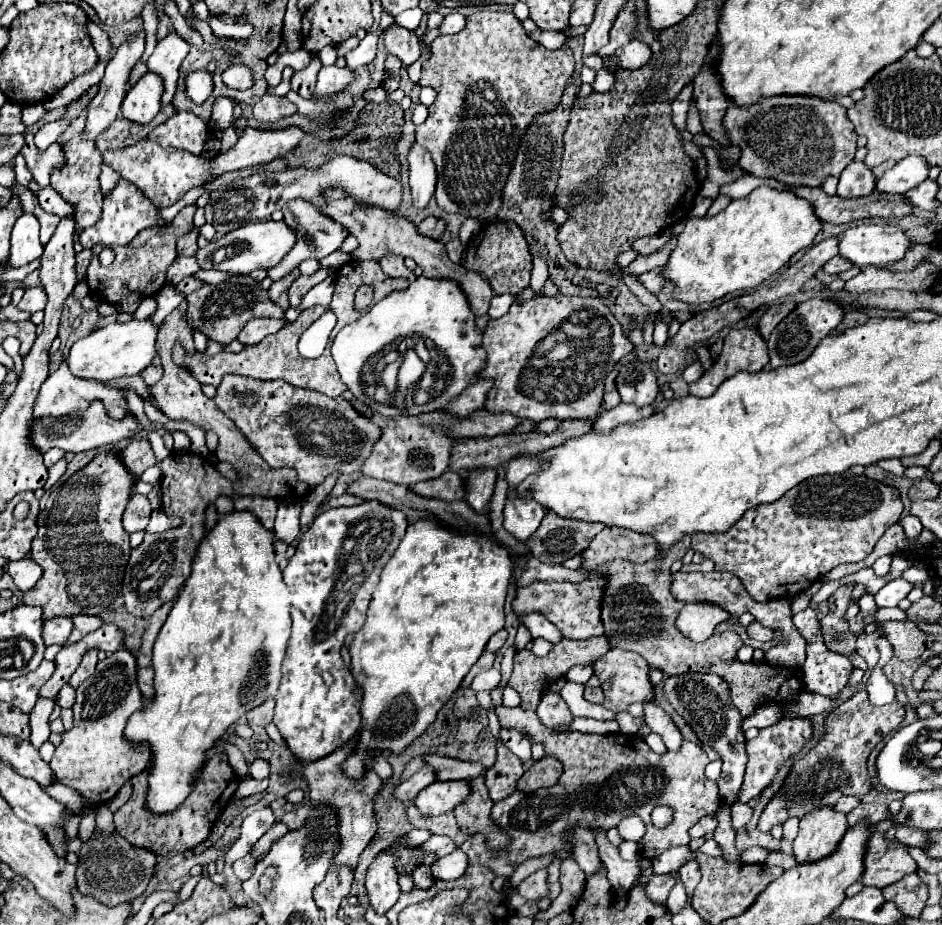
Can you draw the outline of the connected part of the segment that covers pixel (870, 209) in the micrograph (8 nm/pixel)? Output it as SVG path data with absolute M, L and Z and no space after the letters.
M793 186L791 192L811 202L811 206L815 208L815 216L821 222L829 222L829 224L845 224L845 222L863 220L863 218L881 218L891 224L897 224L903 216L909 216L913 208L903 196L883 196L879 192L871 192L871 196L867 198L849 198L849 200L843 200L839 196L827 196L821 188L807 188L807 186Z

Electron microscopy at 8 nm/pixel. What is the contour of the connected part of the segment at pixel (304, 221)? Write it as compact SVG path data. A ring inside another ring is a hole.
M291 200L291 202L287 202L287 204L283 206L283 214L285 214L285 224L287 224L291 230L297 232L297 240L295 240L293 248L289 250L289 254L287 254L275 268L269 270L269 278L271 278L271 280L281 280L285 274L289 274L295 266L299 266L299 264L301 264L303 260L307 260L307 258L317 258L317 260L321 260L321 258L329 256L331 252L339 250L341 244L343 244L343 240L349 236L349 230L347 230L347 228L343 228L341 224L337 224L337 222L333 222L331 218L323 216L317 208L313 208L311 202Z

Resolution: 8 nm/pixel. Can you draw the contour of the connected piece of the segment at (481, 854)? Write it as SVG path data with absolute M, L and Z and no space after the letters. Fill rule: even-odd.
M479 692L477 700L485 710L493 708L501 726L527 732L533 740L543 744L545 750L547 744L553 744L553 750L555 744L563 744L555 750L555 754L557 758L565 758L565 770L553 788L545 788L533 794L513 792L511 796L507 796L507 800L501 800L493 806L491 820L499 824L499 828L503 828L503 832L509 836L507 848L491 850L485 843L486 837L483 834L473 834L463 842L461 850L469 856L469 862L485 864L497 876L513 874L515 866L527 858L559 852L563 850L563 846L565 850L571 850L571 844L567 842L567 828L573 824L583 824L593 832L597 826L609 830L617 826L619 820L631 814L641 816L647 824L647 834L639 842L639 854L641 858L653 860L671 846L689 844L687 830L693 824L697 824L703 816L715 812L719 806L717 784L705 780L703 776L703 770L707 766L707 754L699 744L691 740L683 740L681 750L667 752L661 756L655 754L639 736L595 736L569 730L553 732L541 724L539 716L533 710L493 706L487 692ZM695 782L703 784L703 794L695 794L691 790ZM661 804L667 804L675 810L673 824L669 824L663 830L655 828L651 822L651 810Z

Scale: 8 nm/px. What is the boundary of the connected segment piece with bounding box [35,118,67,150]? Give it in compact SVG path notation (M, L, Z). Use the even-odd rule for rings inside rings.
M63 118L63 120L57 120L57 122L49 122L49 124L45 124L43 128L39 128L37 130L37 148L39 150L45 150L47 146L51 146L57 138L59 138L59 134L65 130L65 126L67 126L67 120Z

